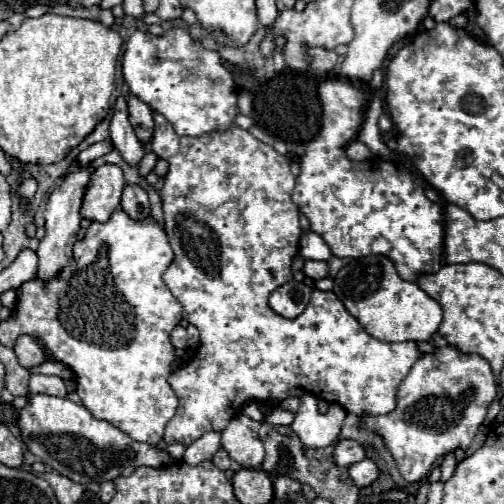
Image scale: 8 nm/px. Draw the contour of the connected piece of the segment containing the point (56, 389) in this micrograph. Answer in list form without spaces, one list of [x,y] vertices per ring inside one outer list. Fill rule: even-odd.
[[[32,374],[28,384],[28,394],[48,394],[48,396],[66,396],[66,384],[58,376]]]

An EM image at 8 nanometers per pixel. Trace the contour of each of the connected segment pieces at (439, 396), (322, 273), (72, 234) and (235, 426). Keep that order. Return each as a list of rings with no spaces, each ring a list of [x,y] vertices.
[[[452,346],[438,348],[434,354],[424,354],[404,378],[398,388],[398,406],[394,412],[384,416],[368,416],[368,428],[378,432],[384,440],[388,450],[392,452],[396,466],[406,482],[422,482],[428,478],[430,470],[436,462],[446,458],[448,454],[456,452],[458,448],[468,450],[472,438],[476,436],[478,426],[484,422],[488,414],[488,406],[496,398],[498,390],[494,384],[494,376],[490,364],[480,358],[478,354],[464,354]]]
[[[306,260],[304,264],[304,274],[312,280],[322,280],[328,276],[328,264],[326,262],[314,262],[314,260]]]
[[[86,166],[86,168],[80,168],[72,174],[68,174],[64,178],[64,182],[60,186],[56,186],[48,198],[48,204],[44,210],[46,236],[40,240],[40,246],[36,250],[38,258],[40,258],[38,260],[38,278],[42,278],[42,280],[56,276],[72,258],[72,246],[76,242],[76,234],[80,230],[80,220],[82,220],[80,208],[82,208],[84,192],[86,192],[86,186],[88,186],[92,174],[94,174],[94,166]]]
[[[238,414],[222,430],[222,448],[242,468],[258,468],[264,460],[264,444],[258,436],[258,428],[258,422]]]

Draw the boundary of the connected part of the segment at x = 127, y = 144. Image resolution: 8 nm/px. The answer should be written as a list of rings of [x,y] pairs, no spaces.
[[[118,98],[114,104],[114,114],[110,120],[110,140],[112,140],[112,146],[124,158],[124,162],[130,166],[138,166],[140,160],[146,156],[144,144],[134,134],[130,122],[128,122],[128,110],[126,110],[124,98]]]

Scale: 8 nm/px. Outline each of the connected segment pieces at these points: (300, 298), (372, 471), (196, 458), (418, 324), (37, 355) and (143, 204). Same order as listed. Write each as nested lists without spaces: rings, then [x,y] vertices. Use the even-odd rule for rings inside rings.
[[[288,282],[288,284],[280,286],[280,288],[276,288],[270,294],[268,302],[270,302],[270,308],[276,314],[292,320],[292,318],[300,316],[306,310],[306,306],[310,302],[310,294],[312,294],[312,288],[308,288],[306,284]]]
[[[364,458],[364,460],[356,462],[356,464],[352,464],[352,466],[348,468],[348,474],[350,474],[350,478],[354,480],[354,484],[362,488],[362,486],[370,486],[370,484],[378,478],[380,472],[378,472],[376,462]]]
[[[208,432],[208,434],[204,434],[200,440],[192,442],[192,444],[186,448],[182,460],[184,460],[186,464],[190,464],[190,466],[196,466],[196,464],[200,464],[202,460],[210,460],[210,458],[218,452],[218,448],[220,448],[220,434],[218,434],[218,432]]]
[[[368,256],[344,264],[334,278],[334,294],[362,328],[382,342],[424,342],[436,334],[442,322],[440,304],[418,284],[402,280],[386,256]]]
[[[20,336],[18,342],[16,342],[14,352],[16,352],[16,356],[18,356],[20,366],[26,368],[26,370],[36,368],[36,366],[40,366],[40,364],[46,360],[42,348],[40,348],[30,336]]]
[[[126,186],[120,202],[122,210],[136,222],[150,218],[150,202],[148,194],[140,186]]]

